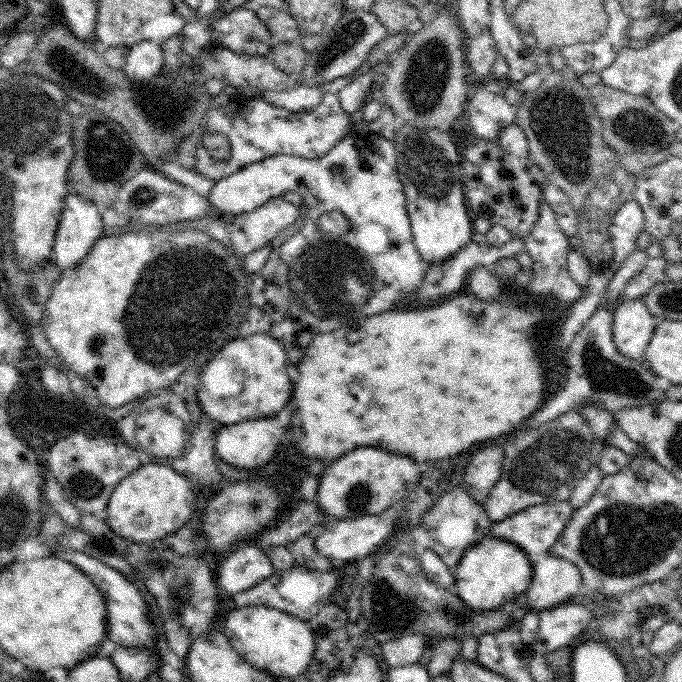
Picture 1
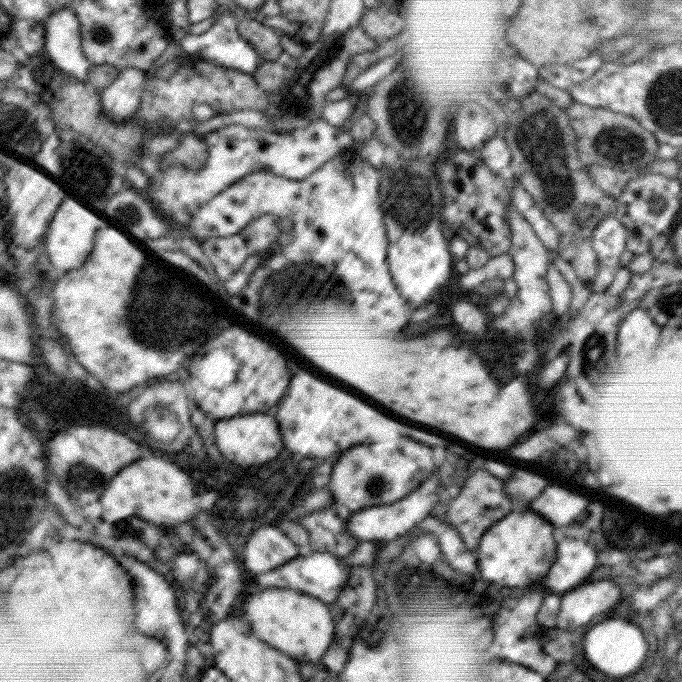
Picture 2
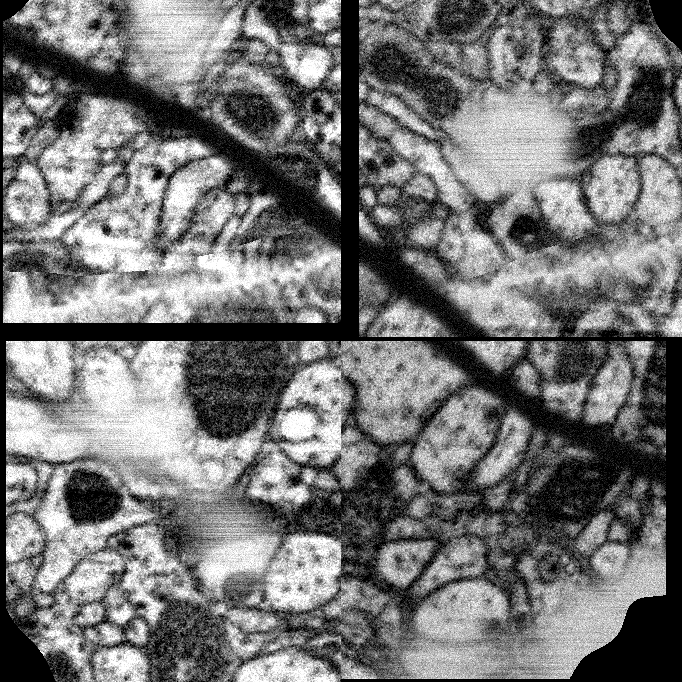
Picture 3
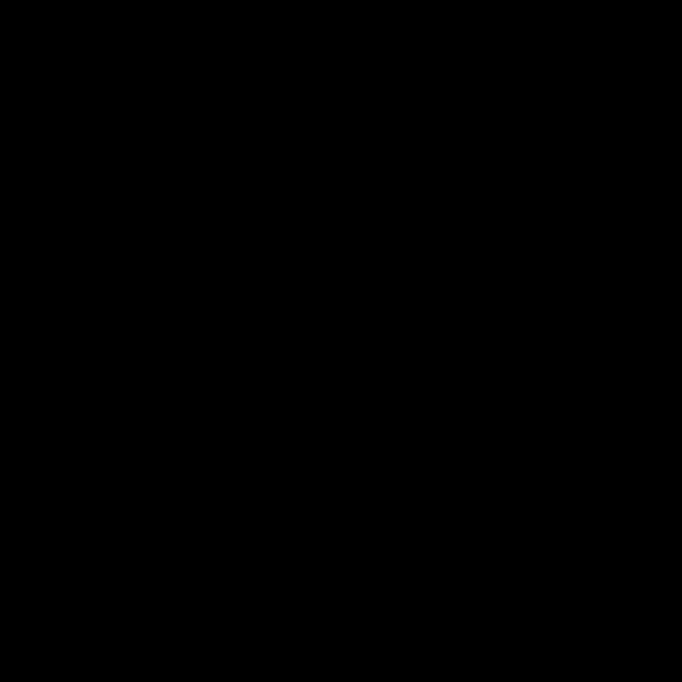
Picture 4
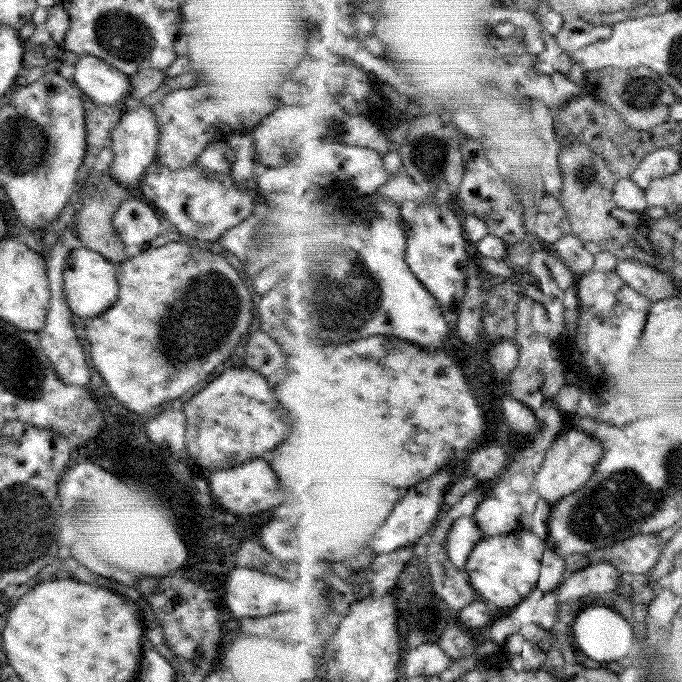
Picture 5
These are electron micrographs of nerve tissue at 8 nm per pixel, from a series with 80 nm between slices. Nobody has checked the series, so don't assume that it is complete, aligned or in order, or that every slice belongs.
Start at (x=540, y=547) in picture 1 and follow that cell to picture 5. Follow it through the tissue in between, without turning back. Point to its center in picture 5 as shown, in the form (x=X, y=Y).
(x=568, y=466)

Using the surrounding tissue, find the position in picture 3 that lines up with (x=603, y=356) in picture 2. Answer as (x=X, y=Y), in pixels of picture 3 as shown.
(x=540, y=230)

